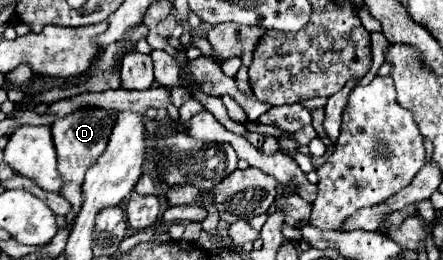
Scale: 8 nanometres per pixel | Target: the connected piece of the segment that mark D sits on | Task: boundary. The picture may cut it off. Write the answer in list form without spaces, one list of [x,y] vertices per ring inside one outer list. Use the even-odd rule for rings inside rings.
[[[97,106],[77,108],[77,110],[73,110],[71,114],[67,114],[63,118],[55,118],[55,122],[51,124],[53,142],[55,142],[55,148],[57,148],[57,164],[59,164],[59,172],[61,172],[63,180],[65,180],[61,196],[65,196],[73,206],[71,214],[67,216],[69,224],[73,222],[73,216],[81,208],[81,184],[83,184],[85,172],[103,154],[103,150],[107,148],[107,140],[111,136],[113,126],[115,126],[113,110],[97,108]]]

